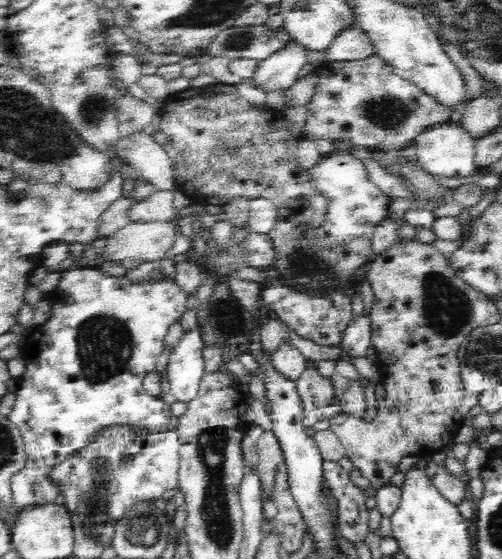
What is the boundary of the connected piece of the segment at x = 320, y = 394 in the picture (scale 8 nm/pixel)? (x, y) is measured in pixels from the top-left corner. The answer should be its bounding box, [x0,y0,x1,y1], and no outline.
[295,368,334,425]

